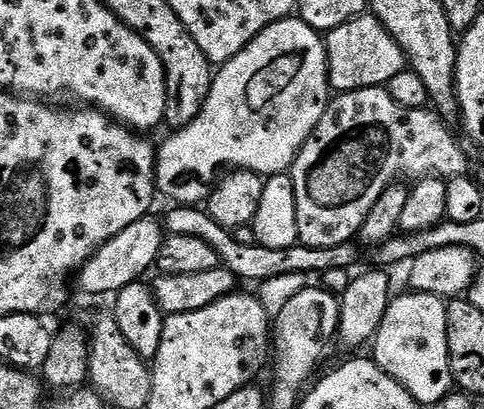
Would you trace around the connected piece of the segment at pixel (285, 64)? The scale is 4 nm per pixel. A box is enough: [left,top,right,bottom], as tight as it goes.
[156,16,330,206]

